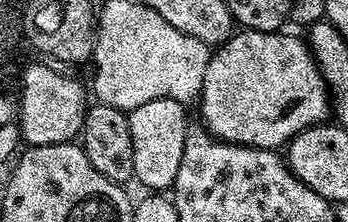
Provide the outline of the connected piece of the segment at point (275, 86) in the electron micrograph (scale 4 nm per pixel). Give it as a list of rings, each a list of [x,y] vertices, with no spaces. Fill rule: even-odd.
[[[248,29],[238,30],[232,37],[220,47],[216,48],[209,56],[207,73],[203,73],[203,85],[199,96],[201,103],[201,115],[205,118],[204,130],[216,139],[222,139],[224,143],[241,143],[245,147],[267,147],[270,149],[281,149],[294,139],[303,129],[315,127],[319,123],[326,122],[331,115],[331,96],[329,84],[326,83],[319,65],[313,59],[313,53],[309,50],[308,42],[304,38],[296,39],[293,35],[285,35],[276,31],[250,31]]]

